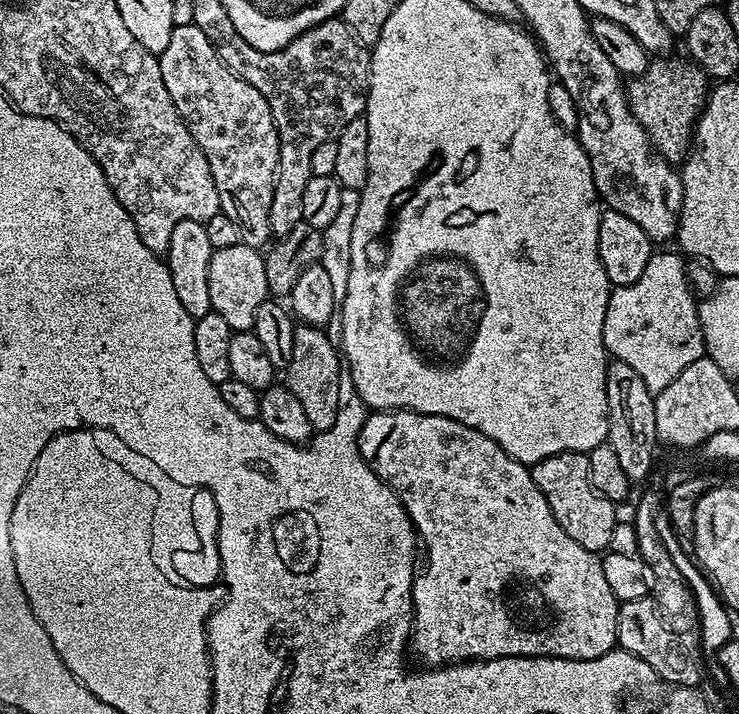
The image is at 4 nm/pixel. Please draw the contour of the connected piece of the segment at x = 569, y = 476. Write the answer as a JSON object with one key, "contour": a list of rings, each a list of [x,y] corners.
{"contour":[[[563,452],[531,465],[532,481],[542,490],[546,502],[550,502],[550,510],[554,510],[554,518],[558,518],[558,526],[578,542],[586,550],[597,554],[603,553],[610,542],[610,534],[614,534],[614,526],[618,522],[617,505],[606,499],[591,484],[588,457],[582,452]]]}

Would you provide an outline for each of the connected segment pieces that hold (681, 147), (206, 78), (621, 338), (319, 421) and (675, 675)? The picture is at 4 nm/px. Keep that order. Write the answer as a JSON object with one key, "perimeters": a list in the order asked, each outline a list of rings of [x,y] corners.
{"perimeters":[[[[656,58],[649,63],[647,69],[641,76],[631,77],[627,81],[626,91],[628,94],[628,105],[634,114],[634,118],[642,126],[647,134],[648,141],[663,156],[669,164],[676,166],[687,157],[688,150],[692,146],[692,134],[696,127],[696,119],[699,118],[704,103],[708,100],[710,91],[710,77],[707,72],[699,68],[691,59],[664,60],[668,58]]],[[[196,24],[175,25],[170,34],[170,42],[166,50],[159,52],[158,59],[162,70],[162,82],[166,82],[166,90],[186,130],[192,135],[194,142],[198,142],[204,157],[208,159],[210,174],[218,190],[221,213],[234,222],[239,232],[239,243],[263,249],[272,236],[270,202],[274,198],[276,170],[280,166],[280,139],[266,98],[262,98],[262,94],[258,94],[258,90],[254,90],[250,82],[229,70],[214,50],[210,38],[206,38],[206,34],[202,34],[202,30],[198,30]]],[[[653,251],[638,282],[611,289],[604,319],[604,346],[612,360],[626,362],[626,366],[635,370],[654,394],[666,390],[666,386],[670,386],[670,382],[674,382],[674,378],[678,378],[678,374],[682,374],[690,362],[705,356],[698,300],[692,295],[692,287],[686,278],[686,260],[679,251]]],[[[297,323],[294,330],[294,354],[290,354],[286,369],[286,386],[292,391],[294,398],[302,402],[302,410],[306,413],[306,418],[310,418],[310,426],[316,434],[322,434],[334,426],[340,401],[342,356],[333,337],[331,340],[324,332],[327,331],[315,324]]],[[[643,596],[637,600],[623,601],[618,614],[616,638],[619,647],[642,658],[642,662],[649,664],[655,670],[657,677],[661,681],[665,680],[668,686],[696,688],[701,683],[699,670],[688,661],[688,656],[684,653],[685,637],[678,636],[674,630],[668,628],[655,599]]]]}

